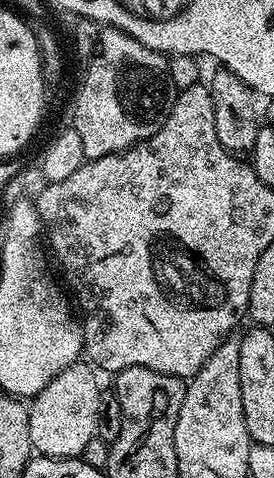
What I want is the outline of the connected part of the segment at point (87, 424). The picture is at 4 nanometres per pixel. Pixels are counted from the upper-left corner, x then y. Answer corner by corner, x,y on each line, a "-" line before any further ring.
87,363
71,364
59,372
37,396
31,397
28,410
30,438
33,449
39,455
76,458
85,449
86,442
97,437
98,402
102,385
96,381
95,374

